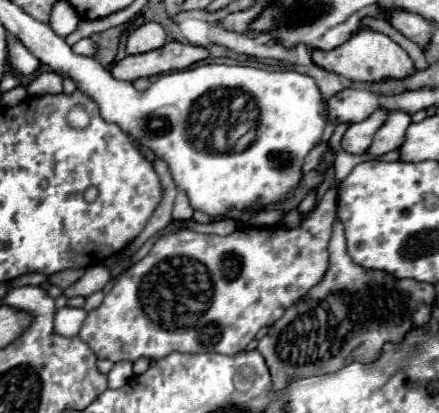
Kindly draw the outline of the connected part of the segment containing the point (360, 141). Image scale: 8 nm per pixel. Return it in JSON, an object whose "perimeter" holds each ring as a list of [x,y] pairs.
{"perimeter":[[[380,107],[368,119],[364,119],[360,123],[352,123],[342,137],[342,149],[352,155],[366,153],[374,139],[374,133],[384,125],[386,119],[388,119],[388,111]]]}

